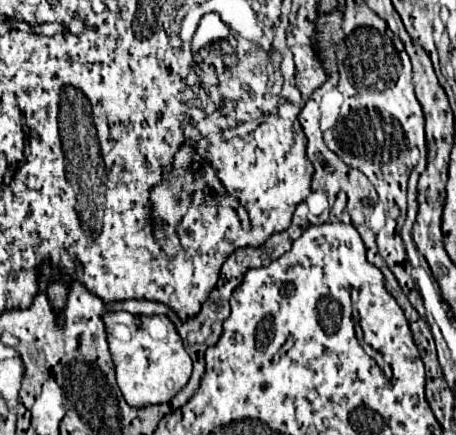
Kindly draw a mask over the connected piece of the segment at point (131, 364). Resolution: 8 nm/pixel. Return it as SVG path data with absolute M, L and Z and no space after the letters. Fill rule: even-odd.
M109 313L105 315L105 325L117 369L117 385L133 409L169 403L187 385L191 377L191 357L183 349L183 341L167 317Z

